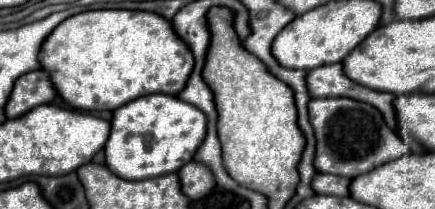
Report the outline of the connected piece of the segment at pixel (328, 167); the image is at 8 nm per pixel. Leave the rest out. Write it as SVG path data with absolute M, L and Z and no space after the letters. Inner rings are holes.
M345 97L311 99L309 101L309 121L315 129L317 151L313 165L319 173L333 173L355 179L383 163L399 159L407 153L405 143L395 135L383 121L383 115L369 103L361 103Z

